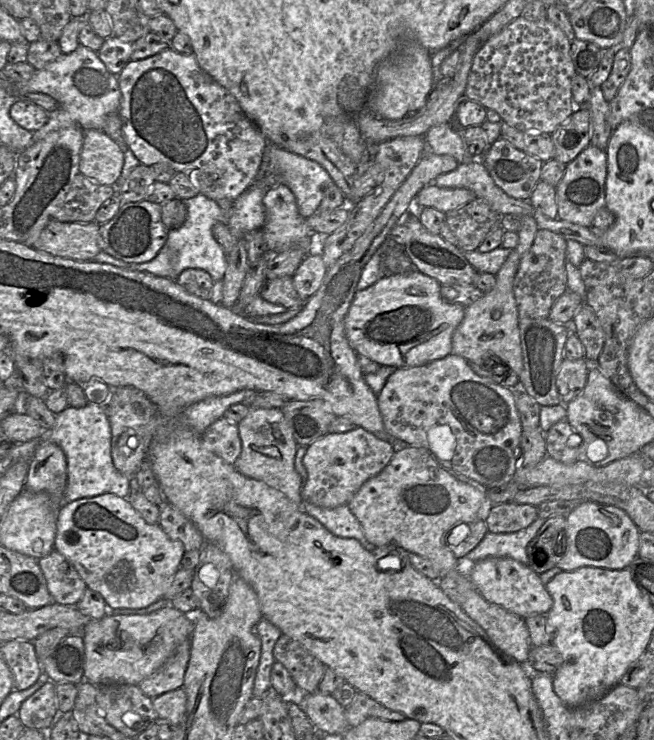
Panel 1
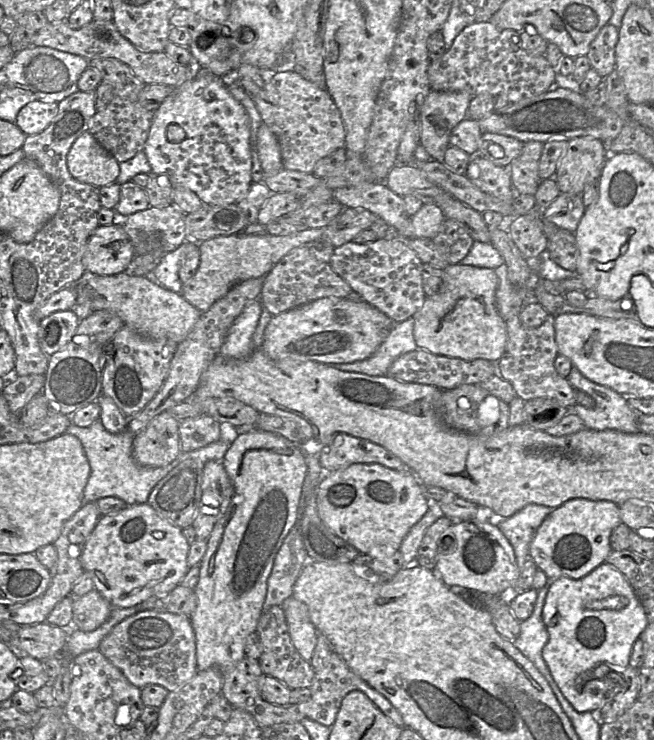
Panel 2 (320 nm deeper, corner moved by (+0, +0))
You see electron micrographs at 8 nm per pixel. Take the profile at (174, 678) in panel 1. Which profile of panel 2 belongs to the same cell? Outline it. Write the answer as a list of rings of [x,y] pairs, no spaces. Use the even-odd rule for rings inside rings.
[[[141,611],[117,624],[97,649],[135,687],[154,684],[176,691],[197,672],[195,634],[185,615]]]

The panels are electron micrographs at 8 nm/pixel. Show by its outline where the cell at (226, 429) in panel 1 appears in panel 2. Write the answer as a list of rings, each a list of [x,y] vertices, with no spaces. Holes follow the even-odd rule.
[[[208,415],[180,420],[180,452],[191,452],[222,439],[220,422]]]

